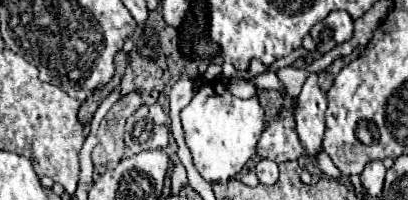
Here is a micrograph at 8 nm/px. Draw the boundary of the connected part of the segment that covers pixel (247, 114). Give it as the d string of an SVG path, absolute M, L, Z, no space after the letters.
M219 79L199 87L191 103L181 109L179 117L185 133L185 145L193 155L193 165L209 183L229 181L245 167L245 163L257 153L255 145L265 125L265 111L257 97L237 99Z

